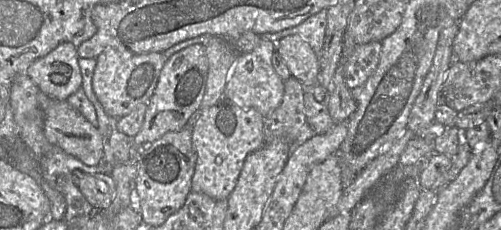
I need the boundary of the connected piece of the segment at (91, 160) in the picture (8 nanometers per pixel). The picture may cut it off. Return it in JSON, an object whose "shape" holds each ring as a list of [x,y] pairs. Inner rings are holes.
{"shape":[[[50,99],[44,108],[47,140],[87,166],[102,162],[103,142],[98,128],[65,100]]]}

